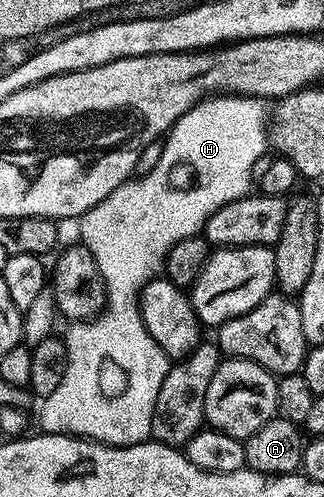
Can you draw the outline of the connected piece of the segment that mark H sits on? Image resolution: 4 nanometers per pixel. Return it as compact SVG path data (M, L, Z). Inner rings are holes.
M219 94L214 98L208 98L202 100L199 104L194 104L167 133L163 140L161 162L157 162L157 166L153 166L153 170L149 170L149 174L135 176L126 180L121 186L117 186L117 190L113 190L113 194L109 194L104 200L97 202L97 206L93 206L85 215L78 217L78 239L91 251L99 267L99 273L103 275L103 283L107 285L107 303L103 311L95 319L80 320L68 327L71 329L68 330L67 336L65 335L67 345L65 378L61 378L61 386L57 386L57 390L53 390L53 394L42 397L41 400L43 409L39 412L39 424L43 427L40 429L44 433L52 436L70 434L94 440L101 444L109 444L116 448L124 448L130 444L142 444L152 439L151 419L153 418L153 406L157 402L157 393L161 391L161 382L165 382L167 371L171 369L172 361L167 359L167 356L161 350L161 346L157 346L157 342L153 340L153 334L149 334L149 330L143 321L143 314L139 309L139 299L143 295L143 288L164 271L169 250L173 250L173 246L177 242L181 242L190 236L200 235L206 229L209 218L213 214L217 214L217 210L221 210L221 206L225 206L234 200L240 200L241 197L248 195L252 191L253 162L257 162L257 158L264 156L269 148L269 120L265 115L265 108L263 112L263 107L265 107L265 104L262 99L253 96L232 96L230 94Z

